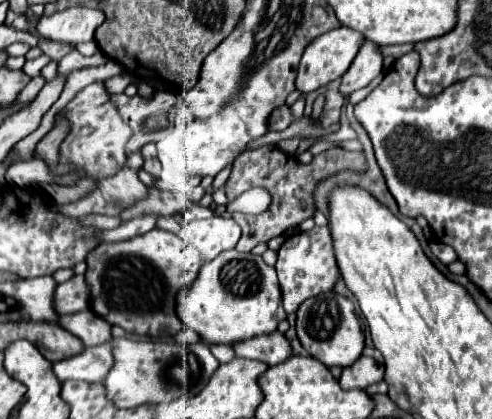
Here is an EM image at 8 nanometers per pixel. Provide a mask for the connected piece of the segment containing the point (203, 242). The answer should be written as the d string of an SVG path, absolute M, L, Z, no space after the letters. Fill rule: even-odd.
M213 216L207 220L187 222L181 228L181 236L199 250L203 260L209 262L239 242L241 228L231 218Z

